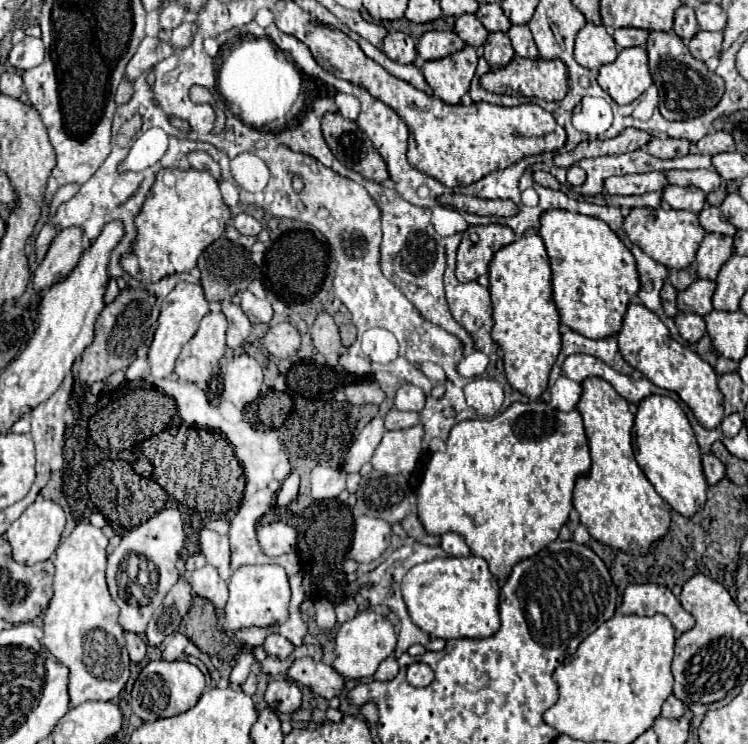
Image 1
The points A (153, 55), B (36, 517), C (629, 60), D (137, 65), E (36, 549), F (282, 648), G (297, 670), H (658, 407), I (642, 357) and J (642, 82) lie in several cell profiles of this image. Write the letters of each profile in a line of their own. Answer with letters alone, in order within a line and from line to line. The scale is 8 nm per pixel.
A D
B E
C J
F
G
H
I

